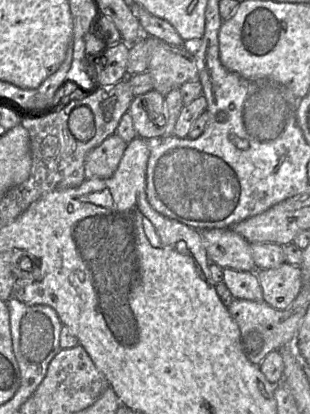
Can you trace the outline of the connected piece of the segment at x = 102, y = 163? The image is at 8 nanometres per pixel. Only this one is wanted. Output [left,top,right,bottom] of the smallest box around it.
[85,134,127,179]

